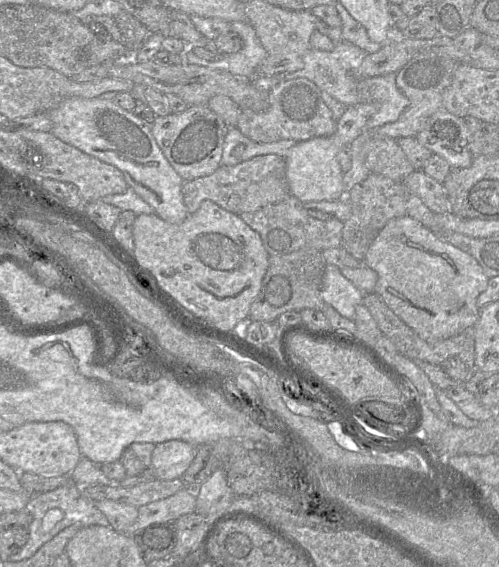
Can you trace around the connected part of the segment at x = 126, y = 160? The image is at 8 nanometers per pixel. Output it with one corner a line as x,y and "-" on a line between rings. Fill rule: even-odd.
99,97
66,98
57,107
49,110
48,113
53,123
52,134
61,141
78,148
84,153
115,166
122,172
129,188
132,188
145,202
152,206
156,214
165,222
180,224
189,216
182,196
182,188
185,181
164,156
153,137
150,125
144,120
135,116
133,112
128,112
116,105
113,101
104,100

